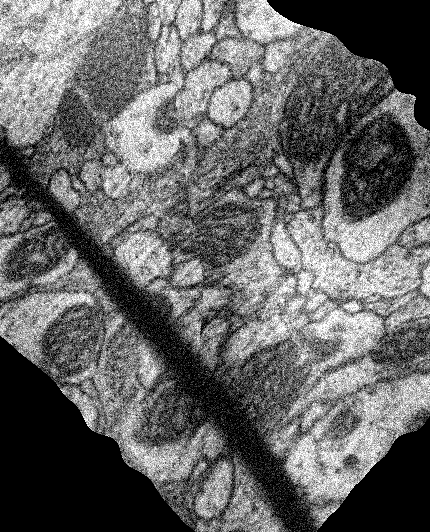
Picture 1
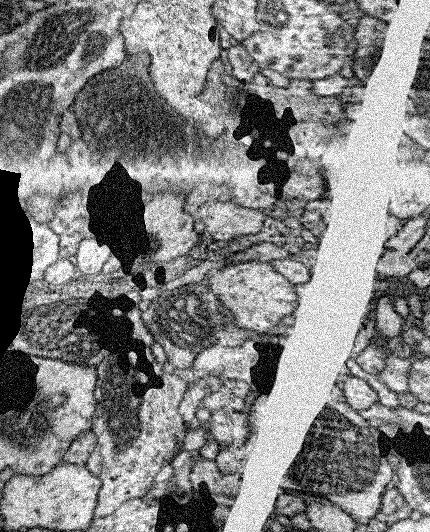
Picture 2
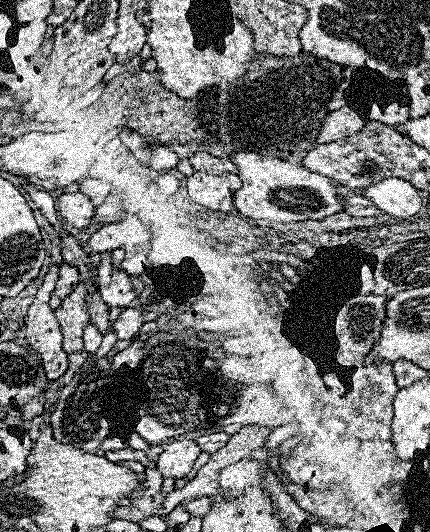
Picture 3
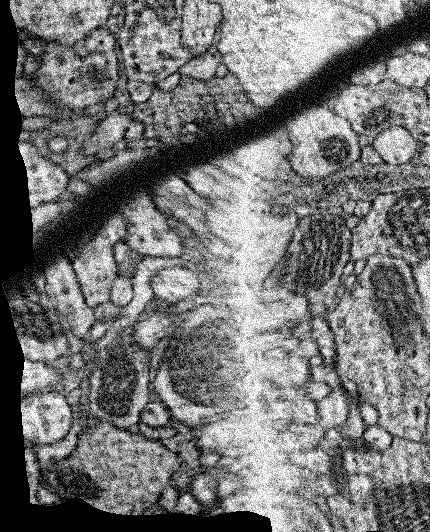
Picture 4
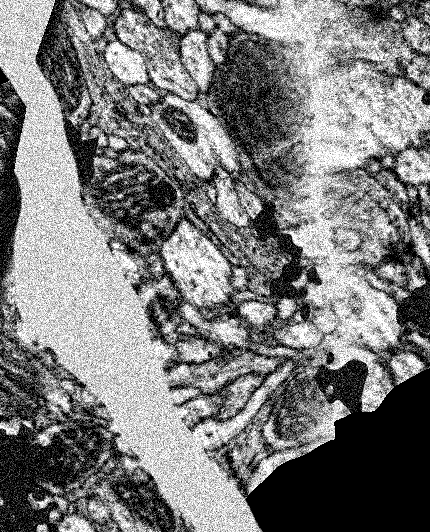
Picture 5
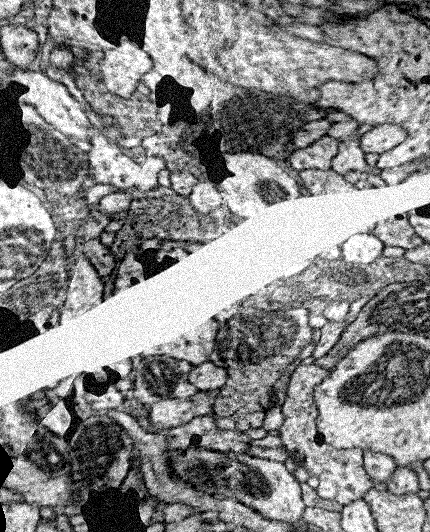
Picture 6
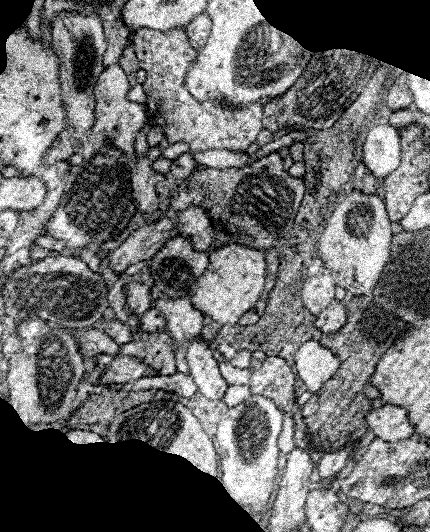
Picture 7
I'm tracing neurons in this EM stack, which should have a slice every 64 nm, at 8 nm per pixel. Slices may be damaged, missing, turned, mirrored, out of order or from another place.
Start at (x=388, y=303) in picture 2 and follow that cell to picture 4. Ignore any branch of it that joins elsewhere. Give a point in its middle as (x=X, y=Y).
(x=147, y=235)

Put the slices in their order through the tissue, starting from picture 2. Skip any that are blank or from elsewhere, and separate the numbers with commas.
2, 4, 3, 5, 7, 1, 6

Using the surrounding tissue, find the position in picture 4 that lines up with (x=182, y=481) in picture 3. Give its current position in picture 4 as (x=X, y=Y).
(x=226, y=458)

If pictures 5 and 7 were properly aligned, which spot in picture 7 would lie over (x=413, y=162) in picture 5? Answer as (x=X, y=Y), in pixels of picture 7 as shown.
(x=399, y=422)

